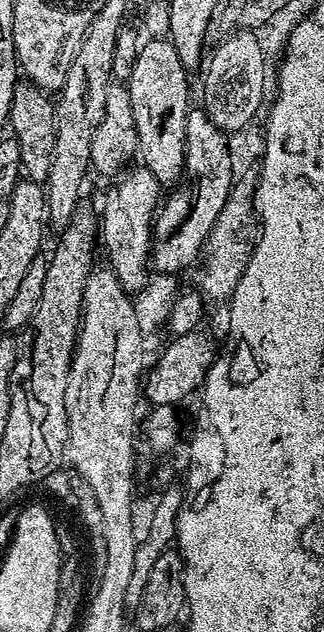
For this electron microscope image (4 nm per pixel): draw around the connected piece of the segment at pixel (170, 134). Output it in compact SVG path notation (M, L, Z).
M147 39L139 47L138 57L132 66L132 78L128 82L132 98L132 118L136 118L141 167L152 170L152 174L163 186L177 185L182 179L182 167L186 164L186 119L192 107L190 84L186 81L186 76L188 70L180 62L180 54L176 54L169 39Z

